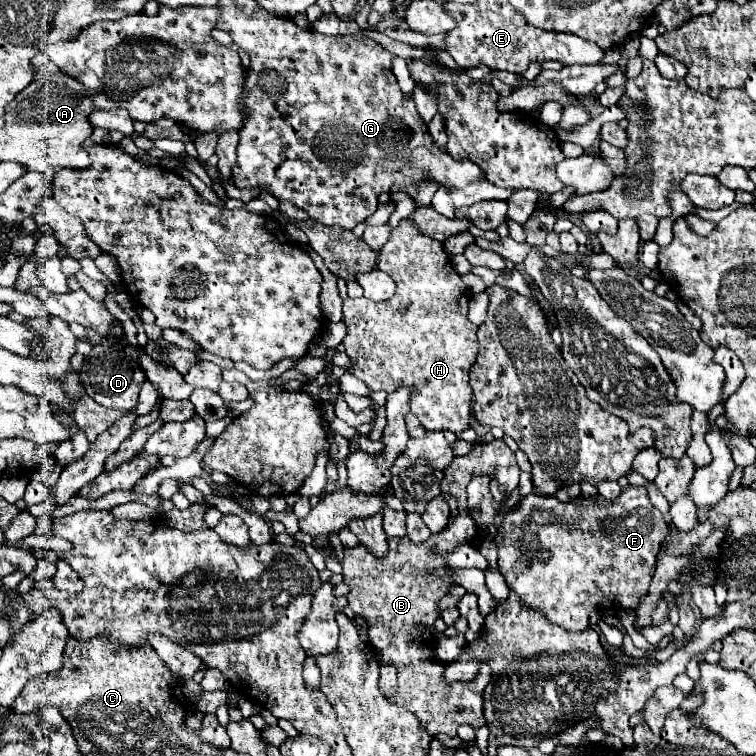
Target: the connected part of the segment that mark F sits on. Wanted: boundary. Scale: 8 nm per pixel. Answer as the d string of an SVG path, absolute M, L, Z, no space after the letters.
M629 486L615 500L607 500L601 494L585 498L577 496L569 502L559 502L555 496L527 494L519 506L511 506L503 514L503 522L497 528L495 544L499 552L499 570L511 592L535 612L541 612L551 624L567 630L585 630L589 626L589 614L613 608L635 610L647 596L651 576L657 566L657 554L663 540L669 534L667 522L661 512L649 502L645 486Z

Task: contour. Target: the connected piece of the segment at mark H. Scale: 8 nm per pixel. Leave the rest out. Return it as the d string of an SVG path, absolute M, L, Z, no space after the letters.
M401 220L391 232L389 242L381 248L381 260L377 260L377 268L395 280L397 292L385 302L373 302L363 296L343 300L343 322L347 326L343 348L351 360L347 370L363 380L371 390L383 390L391 394L397 388L409 388L409 408L427 430L447 430L455 434L467 430L473 418L469 370L477 358L477 326L467 318L471 298L467 286L451 268L451 260L443 252L443 244L419 232L411 220Z

